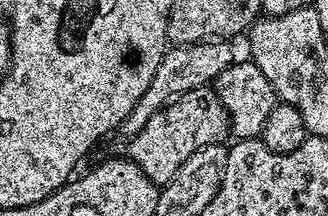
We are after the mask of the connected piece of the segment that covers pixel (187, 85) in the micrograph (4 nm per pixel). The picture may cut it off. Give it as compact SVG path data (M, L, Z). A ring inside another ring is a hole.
M212 40L189 45L174 45L159 64L147 92L143 92L143 96L139 100L139 104L135 104L135 108L125 118L123 130L126 130L126 135L132 136L139 133L143 124L147 124L147 120L151 120L151 116L155 116L157 110L163 109L171 102L176 102L187 92L216 83L220 74L228 66L232 66L235 61L233 50L228 44L230 43L225 40Z

